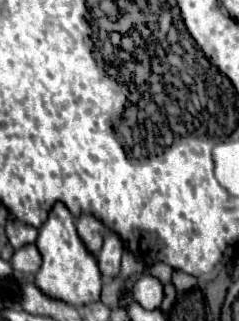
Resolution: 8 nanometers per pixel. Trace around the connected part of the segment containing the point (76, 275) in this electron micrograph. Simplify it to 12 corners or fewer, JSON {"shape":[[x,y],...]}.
{"shape":[[61,201],[39,227],[35,285],[87,305],[103,273]]}

